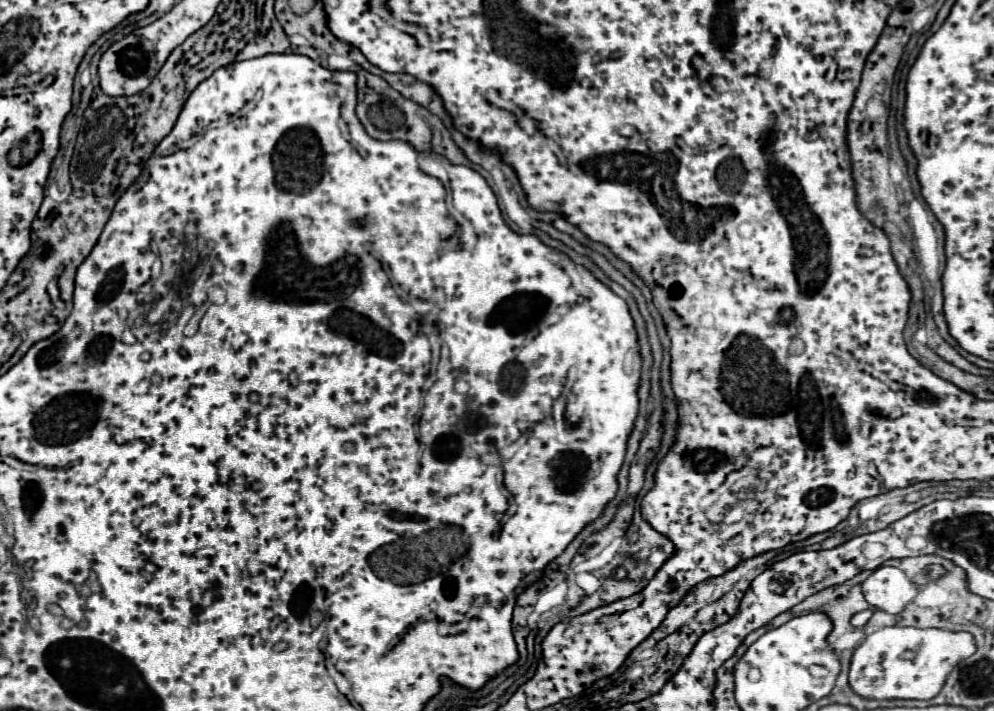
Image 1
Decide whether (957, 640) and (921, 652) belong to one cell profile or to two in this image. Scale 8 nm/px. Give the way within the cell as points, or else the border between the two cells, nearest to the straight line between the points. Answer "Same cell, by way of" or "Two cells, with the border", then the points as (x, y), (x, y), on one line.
Same cell, by way of (940, 652)

